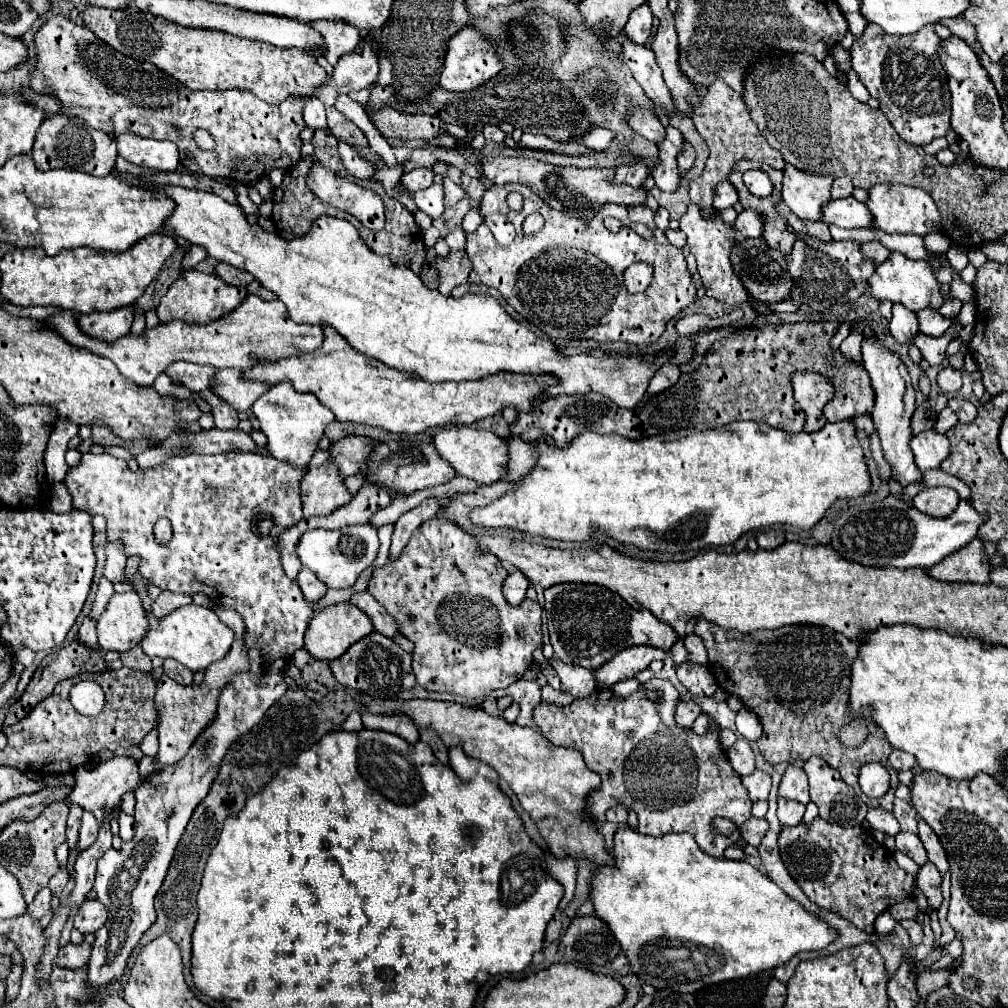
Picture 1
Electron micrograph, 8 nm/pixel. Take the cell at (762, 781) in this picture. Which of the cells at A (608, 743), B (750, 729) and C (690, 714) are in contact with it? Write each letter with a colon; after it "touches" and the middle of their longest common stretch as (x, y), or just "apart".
A: touches (746, 790)
B: apart
C: apart

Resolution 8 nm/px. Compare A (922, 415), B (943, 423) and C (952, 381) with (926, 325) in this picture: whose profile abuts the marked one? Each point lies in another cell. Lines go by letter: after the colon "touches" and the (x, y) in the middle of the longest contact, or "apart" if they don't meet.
A: apart
B: apart
C: apart

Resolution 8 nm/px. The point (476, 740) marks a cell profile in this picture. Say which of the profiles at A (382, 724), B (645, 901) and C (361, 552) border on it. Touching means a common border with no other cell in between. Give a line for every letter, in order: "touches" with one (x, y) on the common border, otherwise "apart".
A: touches (393, 714)
B: touches (607, 863)
C: apart

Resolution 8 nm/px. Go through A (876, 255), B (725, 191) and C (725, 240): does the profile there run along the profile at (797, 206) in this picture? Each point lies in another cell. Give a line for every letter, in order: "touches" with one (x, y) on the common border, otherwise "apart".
A: apart
B: apart
C: apart

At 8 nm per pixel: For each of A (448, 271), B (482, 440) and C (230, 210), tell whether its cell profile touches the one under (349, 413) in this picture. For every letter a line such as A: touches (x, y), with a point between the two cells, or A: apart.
A: apart
B: touches (455, 425)
C: touches (440, 381)

